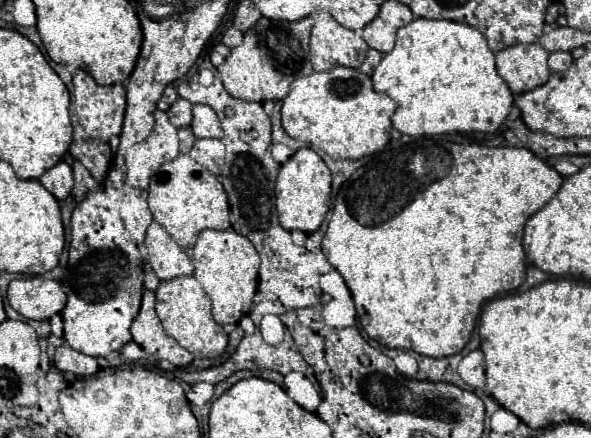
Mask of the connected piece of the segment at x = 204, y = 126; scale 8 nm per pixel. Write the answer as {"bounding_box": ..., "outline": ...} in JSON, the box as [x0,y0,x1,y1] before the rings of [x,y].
{"bounding_box":[193,105,223,137],"outline":[[[193,105],[193,133],[197,137],[223,137],[223,129],[217,113],[209,105]]]}

